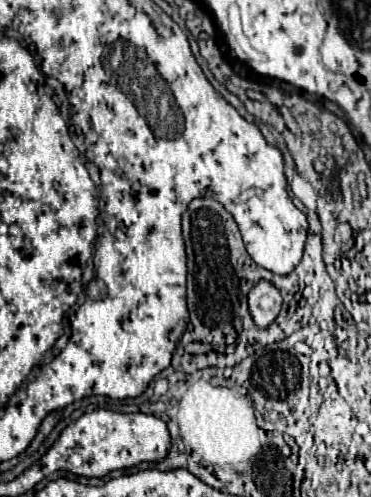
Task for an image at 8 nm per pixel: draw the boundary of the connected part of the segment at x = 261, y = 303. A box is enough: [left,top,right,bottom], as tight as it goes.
[249,281,281,327]

